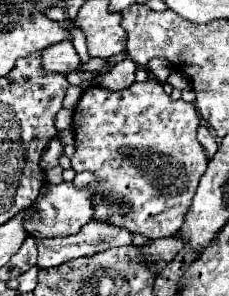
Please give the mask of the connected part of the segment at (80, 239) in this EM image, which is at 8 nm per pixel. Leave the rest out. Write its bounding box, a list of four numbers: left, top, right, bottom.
[36,221,132,267]

